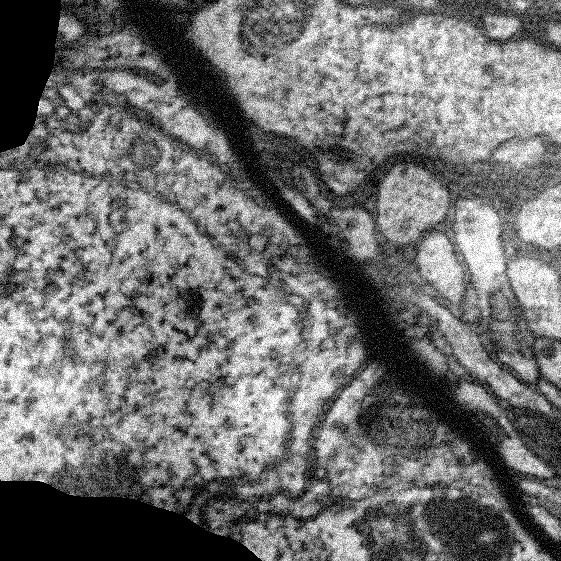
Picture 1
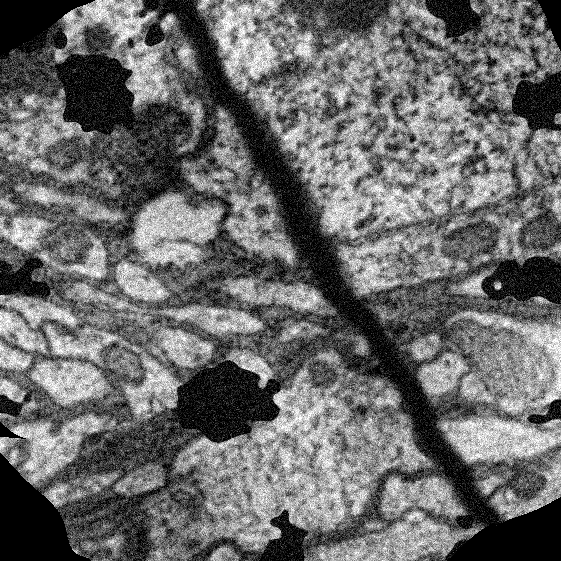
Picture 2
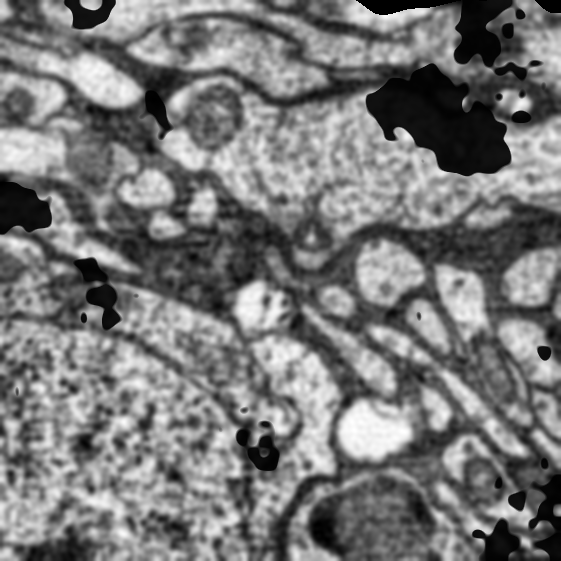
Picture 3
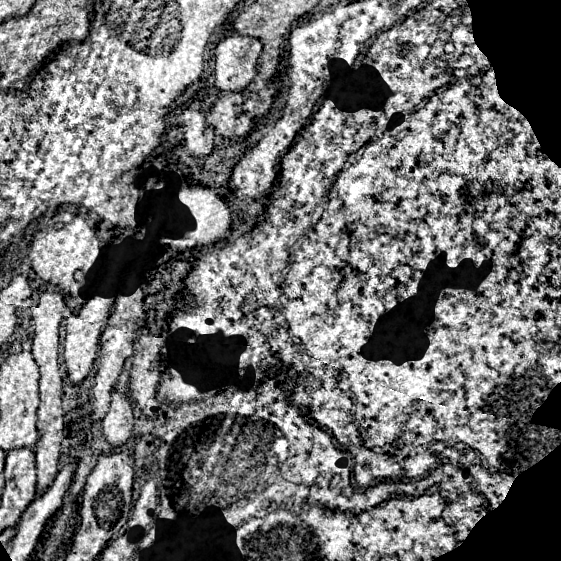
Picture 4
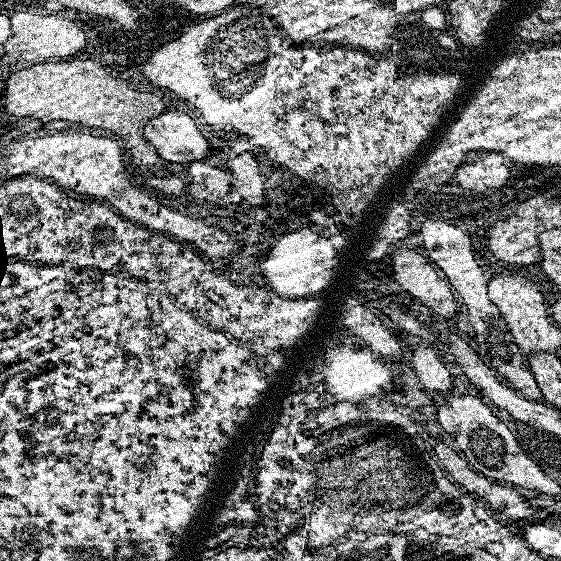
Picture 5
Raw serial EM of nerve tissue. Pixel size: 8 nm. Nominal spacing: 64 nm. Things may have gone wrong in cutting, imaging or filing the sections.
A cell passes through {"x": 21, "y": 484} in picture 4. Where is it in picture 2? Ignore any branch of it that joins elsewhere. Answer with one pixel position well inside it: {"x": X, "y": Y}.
{"x": 4, "y": 322}

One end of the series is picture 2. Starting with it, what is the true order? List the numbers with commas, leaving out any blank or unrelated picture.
2, 3, 1, 5, 4

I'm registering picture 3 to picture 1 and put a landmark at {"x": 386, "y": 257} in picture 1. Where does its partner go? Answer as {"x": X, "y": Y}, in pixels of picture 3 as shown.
{"x": 378, "y": 324}

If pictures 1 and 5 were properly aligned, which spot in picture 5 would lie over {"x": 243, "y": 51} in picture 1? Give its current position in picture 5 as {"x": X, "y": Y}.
{"x": 218, "y": 89}

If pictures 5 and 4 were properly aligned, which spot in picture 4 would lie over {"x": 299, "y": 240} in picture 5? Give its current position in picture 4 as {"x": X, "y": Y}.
{"x": 186, "y": 194}

